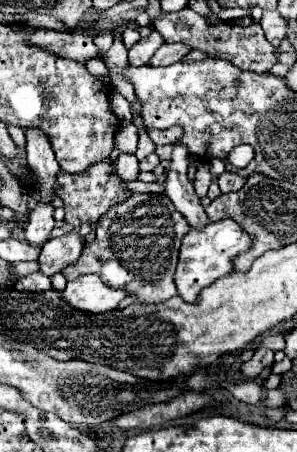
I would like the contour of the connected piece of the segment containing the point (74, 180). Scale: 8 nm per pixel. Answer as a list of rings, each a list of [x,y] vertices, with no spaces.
[[[108,160],[96,162],[86,172],[80,172],[80,174],[60,172],[60,176],[56,180],[56,194],[62,198],[66,222],[72,226],[80,226],[82,222],[94,224],[104,212],[108,212],[108,208],[112,204],[126,200],[130,196],[130,192],[124,190],[122,180],[118,178],[116,170],[114,170],[114,162],[108,162]]]

